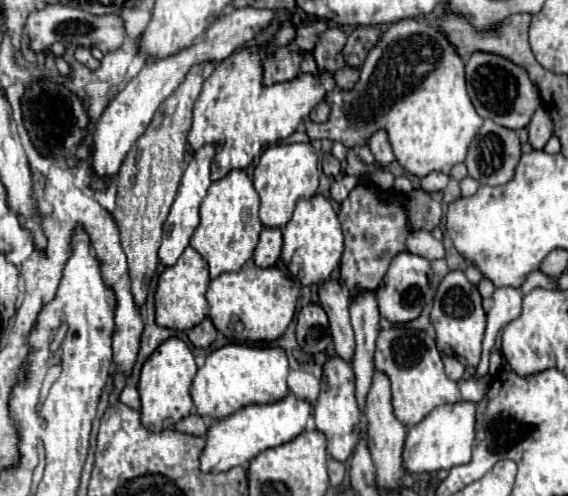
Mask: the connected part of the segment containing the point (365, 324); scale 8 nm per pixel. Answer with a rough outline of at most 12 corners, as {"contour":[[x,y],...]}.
{"contour":[[374,293],[352,299],[356,401],[364,413],[374,379],[380,319]]}

